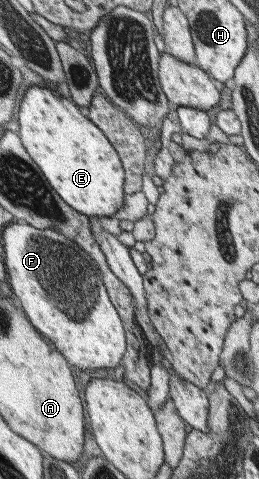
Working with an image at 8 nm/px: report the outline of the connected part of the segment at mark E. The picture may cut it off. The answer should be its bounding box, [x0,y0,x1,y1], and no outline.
[19,87,126,218]

